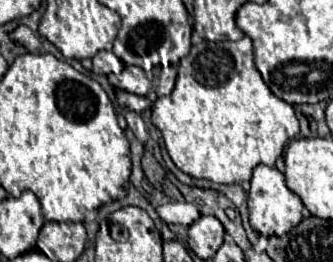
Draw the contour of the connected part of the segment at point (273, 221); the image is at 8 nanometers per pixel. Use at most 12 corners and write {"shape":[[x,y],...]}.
{"shape":[[258,165],[250,181],[250,225],[286,235],[304,203],[276,167]]}

